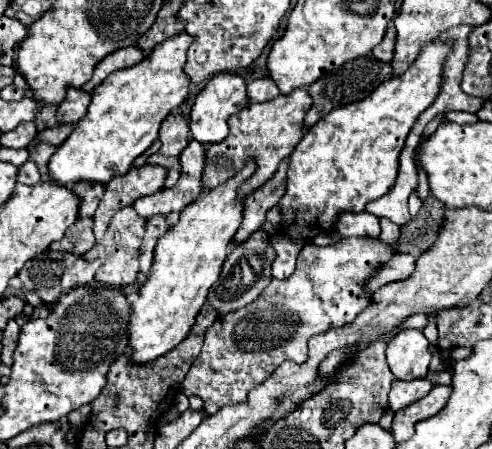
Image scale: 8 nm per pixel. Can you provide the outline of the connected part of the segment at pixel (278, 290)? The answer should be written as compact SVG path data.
M342 238L328 246L304 246L298 256L296 272L290 278L272 278L272 282L264 288L256 302L220 316L208 328L202 352L194 360L190 372L182 382L182 392L186 396L200 396L204 400L204 410L208 414L218 412L226 404L244 402L248 390L262 384L284 360L304 362L306 344L312 336L322 334L330 328L342 328L346 324L352 324L354 318L372 302L372 294L364 290L366 280L372 278L376 270L382 264L386 264L396 252L398 244L384 244L380 238Z

